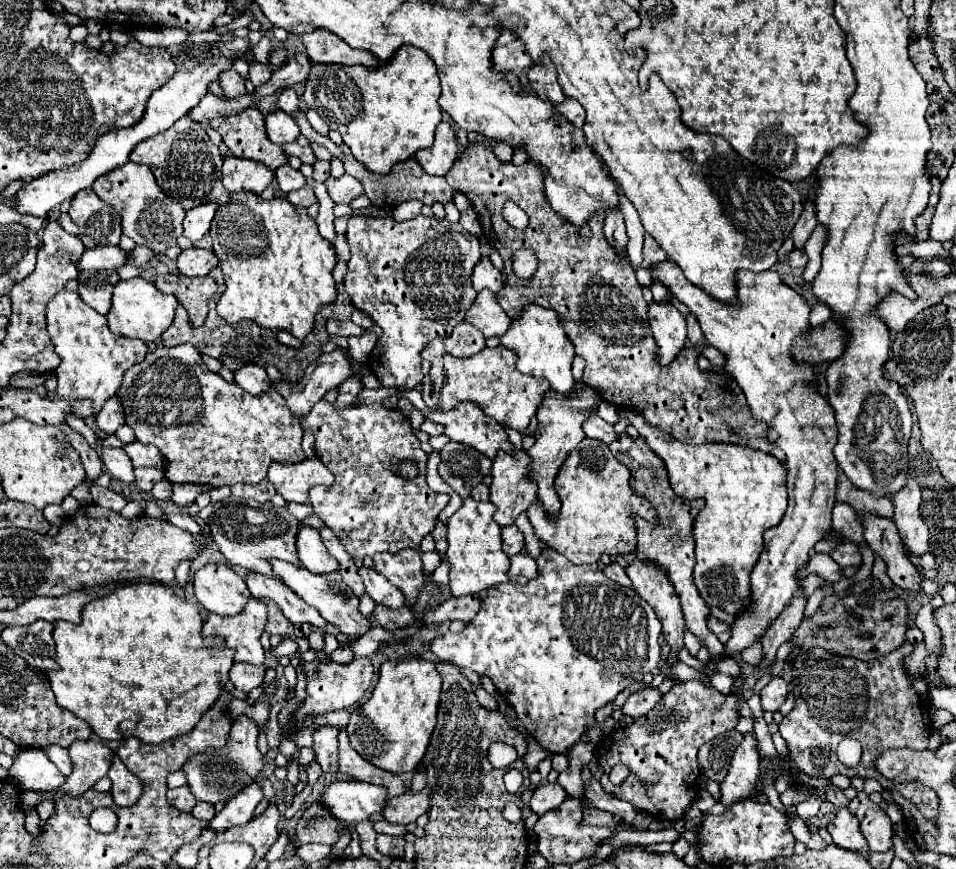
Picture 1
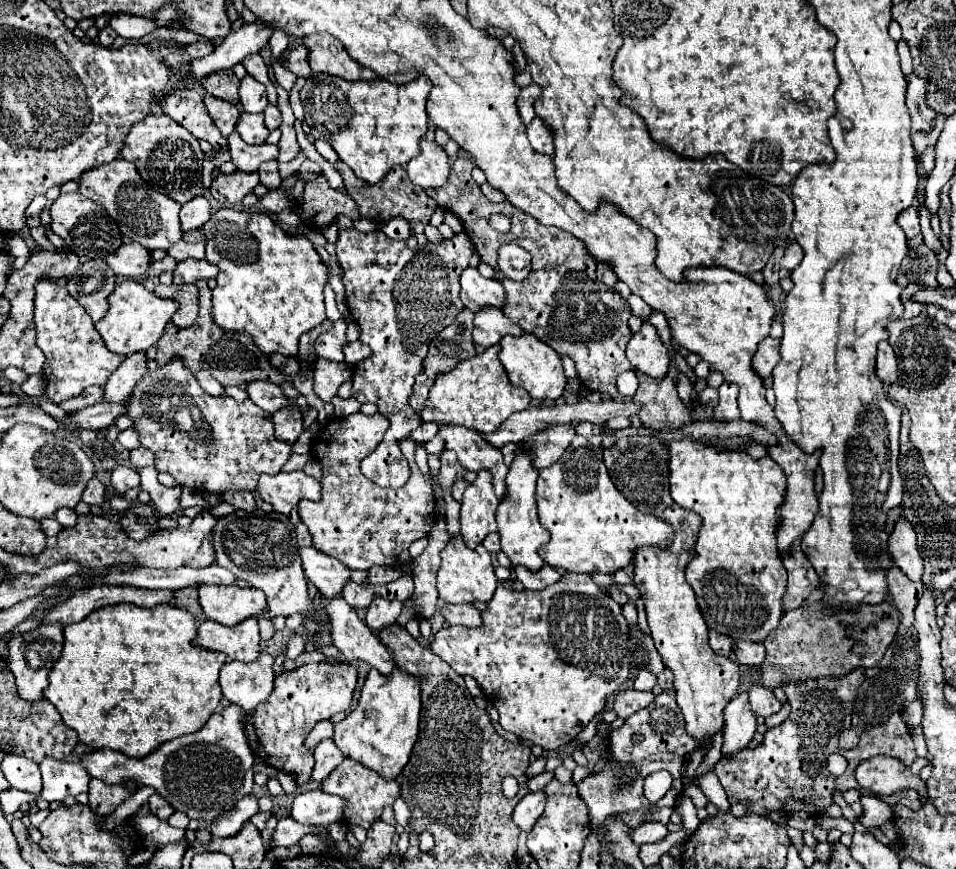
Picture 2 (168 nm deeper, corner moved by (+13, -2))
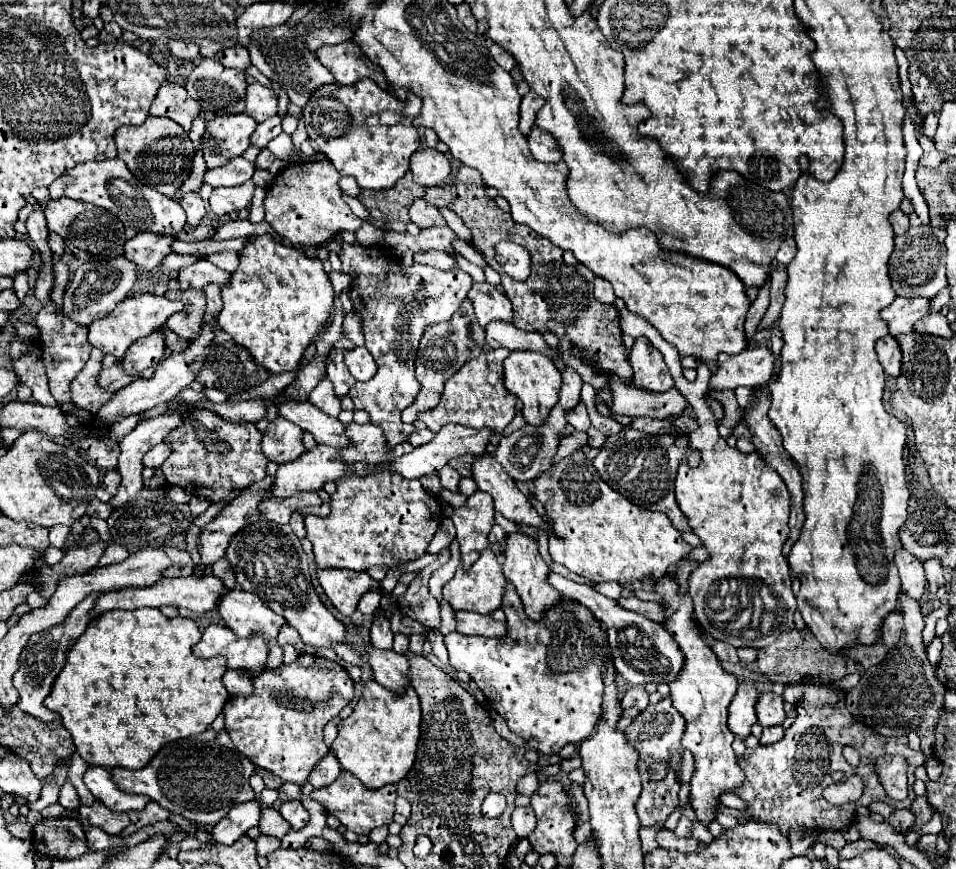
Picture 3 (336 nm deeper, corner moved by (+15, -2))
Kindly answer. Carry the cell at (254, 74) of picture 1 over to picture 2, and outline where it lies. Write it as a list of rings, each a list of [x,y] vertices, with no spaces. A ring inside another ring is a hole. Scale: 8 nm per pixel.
[[[246,75],[240,79],[240,101],[248,113],[260,113],[266,109],[268,99],[266,99],[266,89],[260,81],[254,77]]]

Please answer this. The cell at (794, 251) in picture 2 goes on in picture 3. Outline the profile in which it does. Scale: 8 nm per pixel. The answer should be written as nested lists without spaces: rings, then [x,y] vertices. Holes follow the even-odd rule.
[[[790,237],[790,239],[786,239],[782,245],[780,245],[780,251],[778,251],[778,255],[776,255],[776,261],[778,263],[790,263],[790,259],[796,255],[796,243],[794,243],[794,239]]]

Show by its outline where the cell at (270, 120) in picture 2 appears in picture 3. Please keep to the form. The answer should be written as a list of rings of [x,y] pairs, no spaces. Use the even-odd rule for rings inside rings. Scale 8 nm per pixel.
[[[276,115],[276,117],[270,117],[270,119],[264,121],[264,123],[260,123],[260,125],[254,129],[254,133],[252,133],[252,145],[264,149],[264,147],[268,145],[268,141],[274,139],[274,137],[282,131],[280,123],[282,123],[282,119],[280,119],[278,115]]]

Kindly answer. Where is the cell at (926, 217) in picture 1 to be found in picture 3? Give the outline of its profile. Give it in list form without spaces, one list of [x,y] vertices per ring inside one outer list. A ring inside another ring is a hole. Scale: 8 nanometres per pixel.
[[[900,209],[896,213],[892,213],[890,221],[892,221],[892,229],[894,229],[896,235],[900,235],[900,233],[904,233],[908,229],[908,215],[904,215]]]

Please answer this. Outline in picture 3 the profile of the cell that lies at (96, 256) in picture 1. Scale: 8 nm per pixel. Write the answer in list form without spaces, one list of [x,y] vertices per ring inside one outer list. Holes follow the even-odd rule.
[[[138,233],[126,243],[124,255],[136,265],[152,269],[172,251],[174,241],[174,237],[160,237],[158,233]]]

